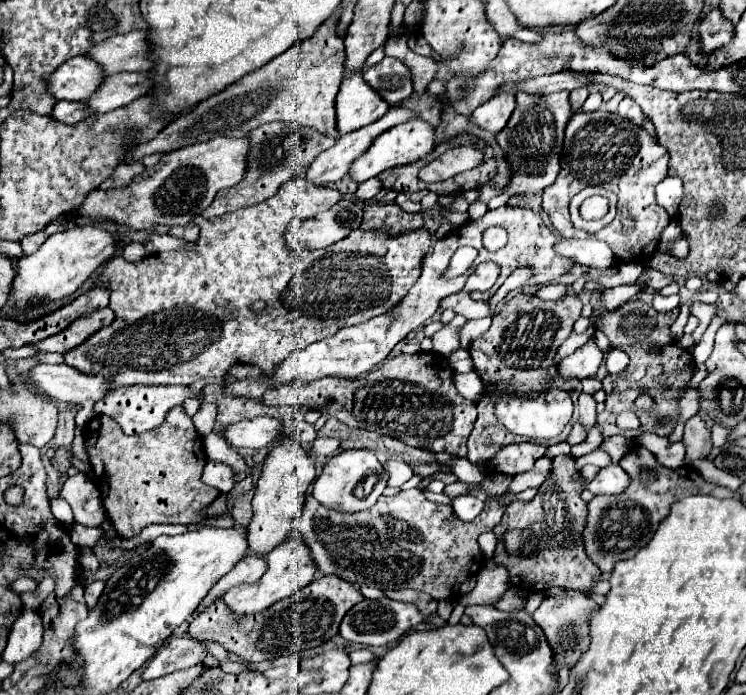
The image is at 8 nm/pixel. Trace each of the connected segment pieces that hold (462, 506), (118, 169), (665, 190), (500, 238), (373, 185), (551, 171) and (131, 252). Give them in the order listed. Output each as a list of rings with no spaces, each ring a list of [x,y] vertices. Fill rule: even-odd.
[[[469,494],[457,496],[457,498],[453,498],[453,510],[463,522],[471,522],[475,516],[479,516],[483,512],[483,502]]]
[[[121,160],[121,162],[115,166],[113,176],[109,176],[99,188],[107,190],[111,188],[111,186],[117,186],[117,188],[127,186],[127,184],[133,180],[133,176],[141,174],[143,170],[145,170],[145,166],[143,166],[141,162],[125,162],[125,160]]]
[[[667,176],[663,182],[659,182],[659,186],[657,186],[657,202],[659,202],[659,206],[663,206],[667,210],[669,216],[677,214],[681,196],[683,196],[683,184],[681,184],[679,178]]]
[[[500,226],[489,227],[483,234],[483,246],[486,250],[494,252],[507,243],[507,233]]]
[[[371,178],[371,180],[363,182],[363,184],[359,184],[363,190],[359,190],[359,188],[357,188],[355,196],[359,198],[359,196],[367,196],[367,194],[369,194],[369,198],[365,198],[365,200],[371,200],[371,198],[373,198],[377,192],[381,192],[381,190],[379,190],[379,182],[381,182],[379,178]],[[365,186],[367,186],[367,188],[365,188]],[[373,192],[375,192],[375,194],[373,194]]]
[[[517,92],[517,108],[509,124],[497,134],[497,144],[505,150],[513,172],[513,178],[505,186],[505,192],[493,197],[487,204],[488,209],[506,205],[515,194],[521,192],[541,192],[545,186],[551,186],[559,174],[559,160],[563,148],[563,132],[571,118],[569,92],[555,94],[527,94]]]
[[[129,242],[123,246],[123,252],[121,256],[127,260],[127,262],[137,262],[137,260],[143,260],[147,256],[147,250],[141,242]]]

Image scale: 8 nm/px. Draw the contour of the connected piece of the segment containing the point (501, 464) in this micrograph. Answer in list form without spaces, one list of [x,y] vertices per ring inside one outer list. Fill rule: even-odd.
[[[531,442],[509,444],[509,446],[503,446],[493,458],[489,458],[487,466],[489,466],[489,472],[517,476],[517,474],[529,472],[535,460],[545,456],[545,452],[547,452],[547,446],[539,446]]]

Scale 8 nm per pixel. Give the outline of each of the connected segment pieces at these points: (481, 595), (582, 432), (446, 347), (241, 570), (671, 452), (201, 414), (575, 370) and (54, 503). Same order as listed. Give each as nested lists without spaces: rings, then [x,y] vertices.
[[[491,558],[485,562],[483,570],[477,574],[477,586],[473,588],[473,592],[465,594],[459,598],[459,602],[463,606],[471,606],[471,604],[495,604],[501,594],[509,588],[509,576],[507,570],[501,570]]]
[[[577,422],[577,424],[573,424],[573,430],[571,430],[571,434],[567,436],[567,444],[575,446],[575,444],[581,444],[581,442],[585,442],[585,438],[587,438],[587,430],[585,430],[585,426],[581,426],[581,424]]]
[[[455,316],[449,324],[445,324],[435,336],[433,336],[433,352],[441,356],[449,356],[453,350],[459,348],[459,330],[465,326],[463,316]]]
[[[247,554],[245,558],[241,558],[241,562],[237,562],[237,566],[231,572],[227,572],[223,578],[219,578],[219,582],[213,586],[213,590],[203,598],[201,606],[195,610],[195,614],[203,612],[209,604],[213,604],[217,598],[221,598],[229,588],[243,584],[243,582],[259,580],[263,576],[265,568],[267,568],[265,558],[259,558],[257,554]]]
[[[641,434],[637,438],[637,444],[645,446],[649,452],[653,452],[657,462],[661,462],[667,468],[683,466],[683,458],[685,458],[683,442],[669,442],[667,438],[661,438],[657,434]]]
[[[203,400],[203,406],[201,406],[199,412],[193,416],[193,424],[195,424],[195,428],[199,430],[201,436],[207,436],[207,434],[213,430],[215,416],[217,416],[215,404],[207,404],[207,402]]]
[[[589,340],[585,346],[575,350],[571,356],[559,362],[559,372],[567,378],[591,378],[599,370],[599,364],[603,360],[603,352],[595,344],[595,340]]]
[[[58,497],[51,501],[51,511],[55,518],[62,524],[71,526],[74,524],[75,520],[73,517],[73,512],[69,504]]]

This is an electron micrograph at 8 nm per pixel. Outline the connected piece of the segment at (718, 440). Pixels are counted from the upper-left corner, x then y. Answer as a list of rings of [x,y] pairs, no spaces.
[[[715,424],[711,429],[711,438],[713,447],[721,447],[727,440],[727,436],[730,434],[730,430],[727,428]]]

